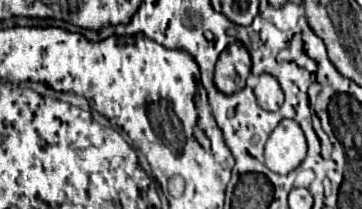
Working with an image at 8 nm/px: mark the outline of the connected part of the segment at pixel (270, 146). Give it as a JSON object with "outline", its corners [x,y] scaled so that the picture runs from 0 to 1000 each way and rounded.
{"outline":[[[779,569],[746,636],[729,703],[729,780],[746,818],[790,837],[812,818],[845,751],[845,665],[807,569]]]}

